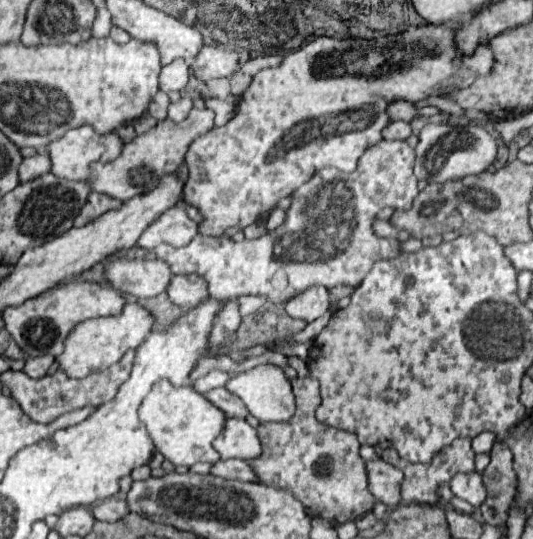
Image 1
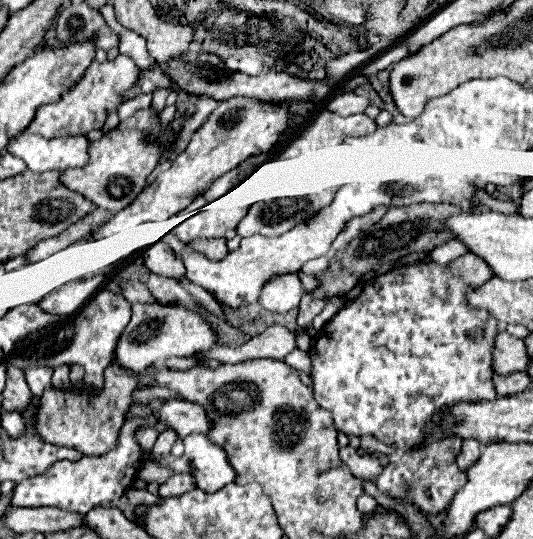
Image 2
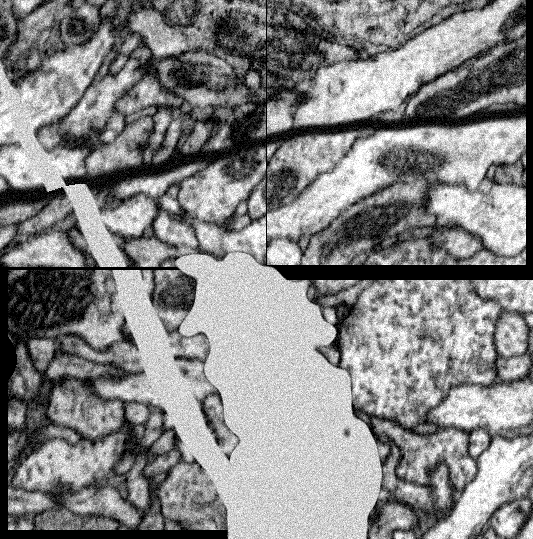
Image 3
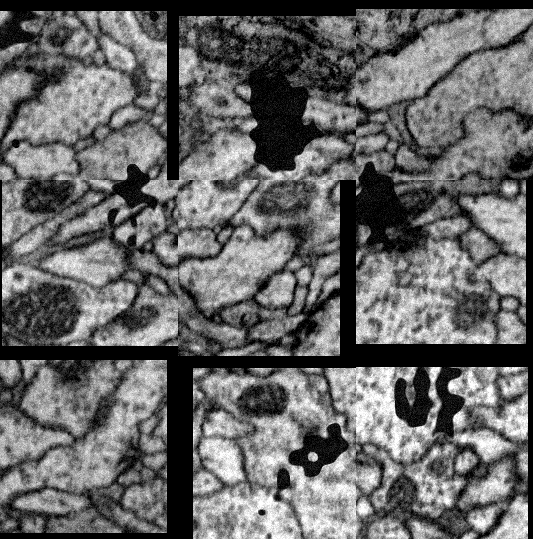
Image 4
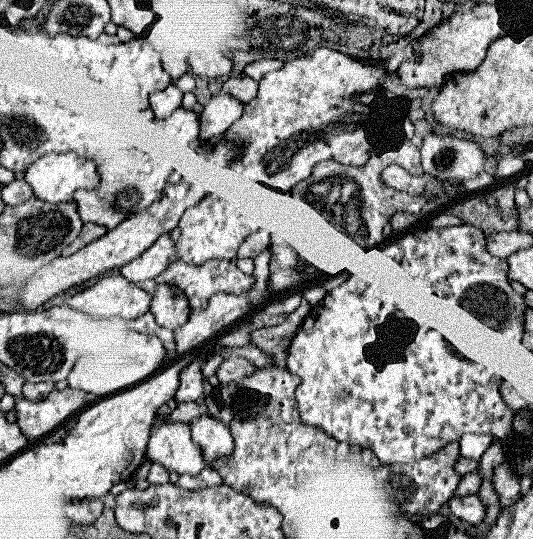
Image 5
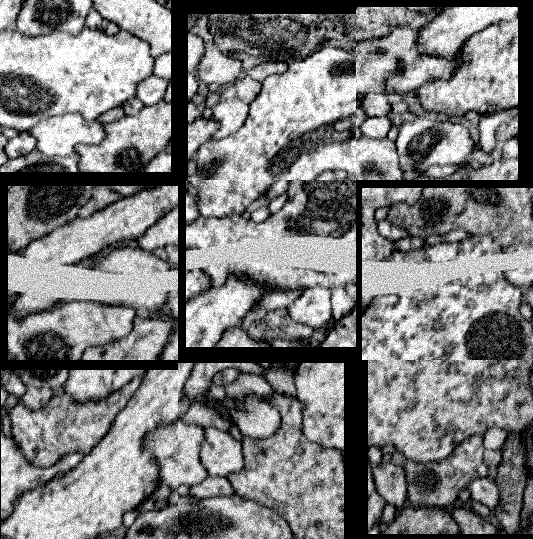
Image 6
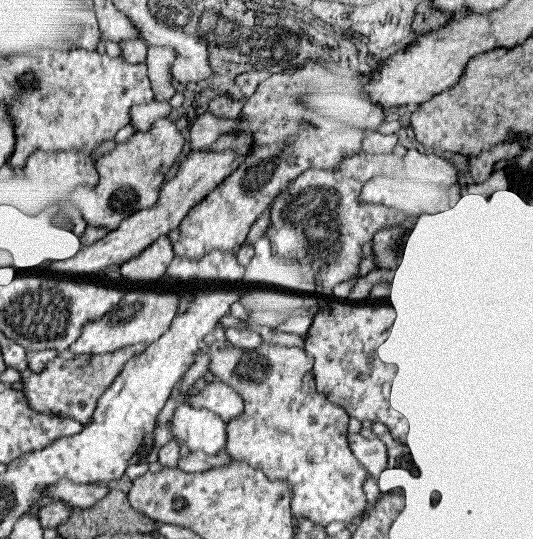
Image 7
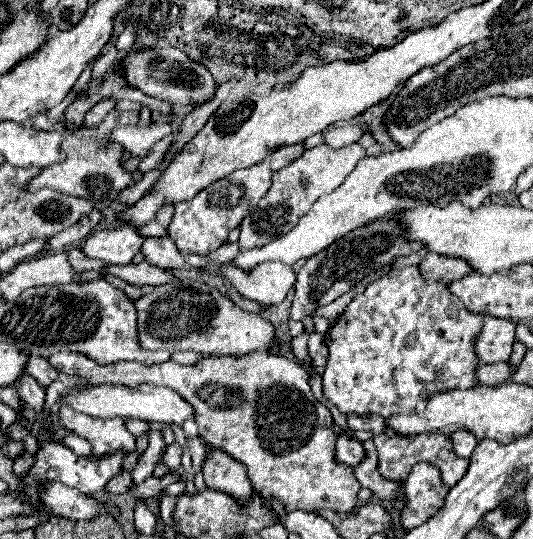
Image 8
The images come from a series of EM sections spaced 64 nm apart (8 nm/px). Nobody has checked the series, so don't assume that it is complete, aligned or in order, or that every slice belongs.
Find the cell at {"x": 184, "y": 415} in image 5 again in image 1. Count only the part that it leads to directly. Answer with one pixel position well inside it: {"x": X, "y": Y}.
{"x": 222, "y": 398}

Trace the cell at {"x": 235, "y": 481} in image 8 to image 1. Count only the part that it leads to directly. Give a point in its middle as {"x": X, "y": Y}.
{"x": 182, "y": 422}

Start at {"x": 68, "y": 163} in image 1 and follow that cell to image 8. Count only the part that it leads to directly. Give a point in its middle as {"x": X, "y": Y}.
{"x": 20, "y": 145}

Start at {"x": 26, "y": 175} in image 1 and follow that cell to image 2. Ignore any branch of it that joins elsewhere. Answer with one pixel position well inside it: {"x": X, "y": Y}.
{"x": 7, "y": 166}

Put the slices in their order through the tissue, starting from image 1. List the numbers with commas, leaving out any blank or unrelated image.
1, 6, 5, 7, 4, 2, 3, 8

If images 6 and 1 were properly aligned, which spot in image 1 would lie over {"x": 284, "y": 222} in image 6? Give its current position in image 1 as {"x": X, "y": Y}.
{"x": 276, "y": 245}

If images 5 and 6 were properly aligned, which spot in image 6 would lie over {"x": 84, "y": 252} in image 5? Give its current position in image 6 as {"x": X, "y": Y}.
{"x": 95, "y": 217}

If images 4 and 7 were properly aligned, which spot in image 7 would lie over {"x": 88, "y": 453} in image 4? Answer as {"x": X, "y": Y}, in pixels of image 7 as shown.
{"x": 98, "y": 444}

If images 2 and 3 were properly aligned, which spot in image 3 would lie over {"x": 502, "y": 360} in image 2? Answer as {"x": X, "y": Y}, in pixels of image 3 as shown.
{"x": 512, "y": 345}

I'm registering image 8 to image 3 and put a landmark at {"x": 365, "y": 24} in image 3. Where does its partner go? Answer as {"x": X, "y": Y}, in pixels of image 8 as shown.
{"x": 358, "y": 22}

